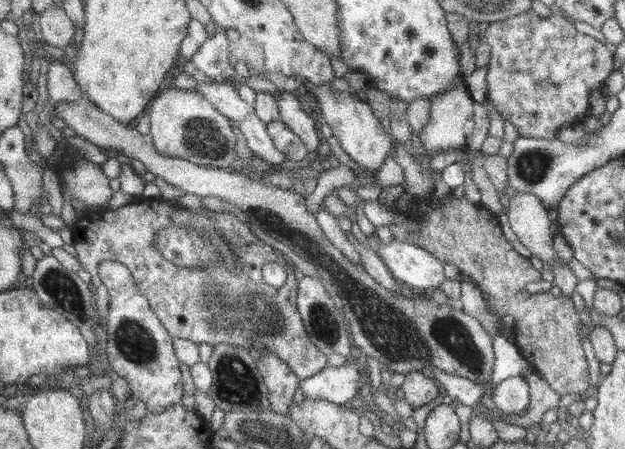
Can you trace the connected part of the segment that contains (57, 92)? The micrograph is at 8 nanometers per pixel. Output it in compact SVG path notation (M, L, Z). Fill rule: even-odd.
M52 59L48 66L47 76L49 97L54 104L58 102L74 102L83 97L70 65Z

